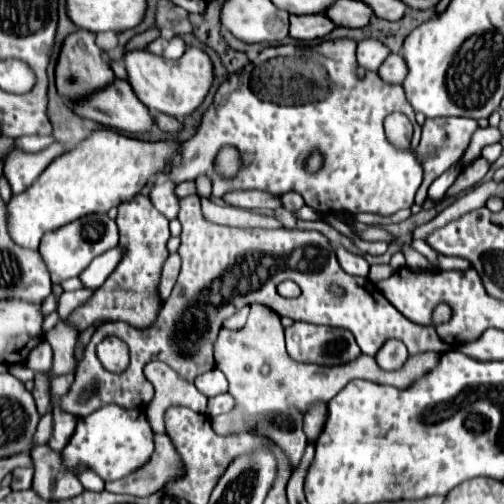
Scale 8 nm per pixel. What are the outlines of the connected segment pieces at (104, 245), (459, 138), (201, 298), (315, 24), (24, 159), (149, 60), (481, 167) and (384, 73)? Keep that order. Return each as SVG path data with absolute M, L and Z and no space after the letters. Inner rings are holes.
M88 214L54 232L48 232L40 242L40 256L48 266L52 284L60 284L72 276L78 276L92 262L92 258L114 248L116 244L118 244L116 222L108 214Z
M434 118L434 120L426 120L424 122L424 126L422 126L422 140L420 140L418 148L416 148L416 158L420 160L420 164L424 168L424 180L422 180L420 190L416 192L416 204L424 204L428 186L440 174L444 174L450 166L460 162L468 142L470 142L470 136L474 134L476 128L478 128L478 124L472 118Z
M196 194L180 200L178 220L182 222L182 242L178 248L182 270L170 298L162 302L156 322L148 328L134 328L128 322L104 322L94 332L90 344L84 350L84 356L78 360L74 384L58 400L62 410L84 418L104 404L148 404L153 398L154 388L144 376L144 366L154 358L166 362L184 380L194 382L196 376L214 368L214 342L222 322L252 302L266 304L276 314L288 316L292 320L346 328L354 334L360 350L368 356L374 356L384 346L384 342L392 338L402 340L410 356L430 350L442 354L448 350L448 346L438 338L434 324L420 326L408 322L367 277L351 276L344 272L336 260L334 248L320 232L288 228L226 228L210 224L202 218L200 198ZM276 280L294 280L302 288L302 296L280 298L276 292ZM330 284L340 284L344 288L344 296L332 296L328 292ZM106 336L120 338L130 350L130 364L120 374L108 372L96 356L96 346ZM90 382L100 382L100 388L90 400L84 402L80 400L80 392ZM130 390L142 390L142 394L130 396Z
M324 14L312 16L290 16L290 36L294 40L318 40L326 38L336 24Z
M54 142L46 150L40 150L36 154L14 150L4 158L4 176L12 188L12 194L24 192L38 176L40 172L60 154L68 150L68 144Z
M188 46L184 56L176 62L166 60L166 58L156 58L154 54L148 54L146 50L134 50L126 54L128 82L136 90L136 96L154 114L168 114L174 118L190 116L204 104L214 82L212 68L214 66L212 66L210 56L196 46Z
M478 158L474 164L470 164L466 170L460 172L460 176L456 178L456 182L452 184L452 188L448 190L446 196L456 196L458 192L464 192L464 190L476 186L478 182L482 182L488 168L490 168L490 164L484 158Z
M390 54L384 64L380 66L378 74L384 82L390 82L390 84L398 84L404 80L404 74L406 74L406 66L404 66L404 60L400 58L400 54Z

